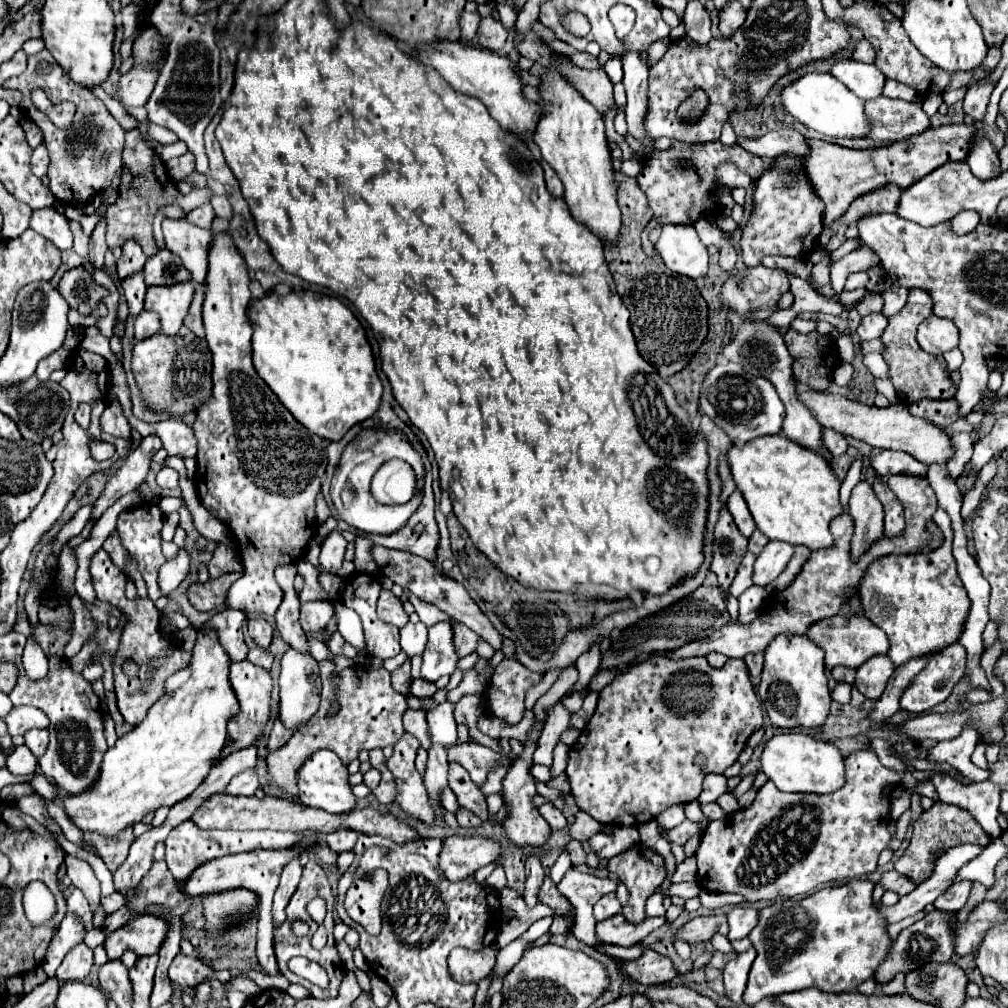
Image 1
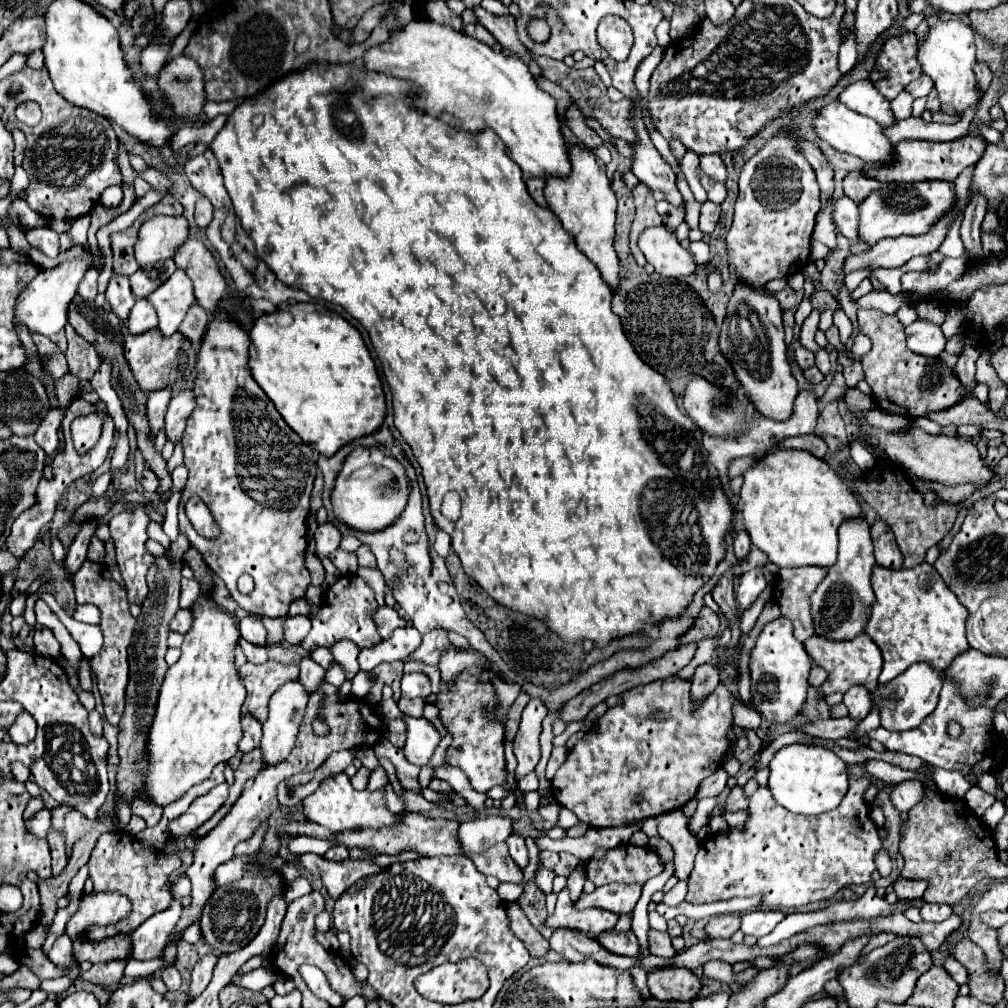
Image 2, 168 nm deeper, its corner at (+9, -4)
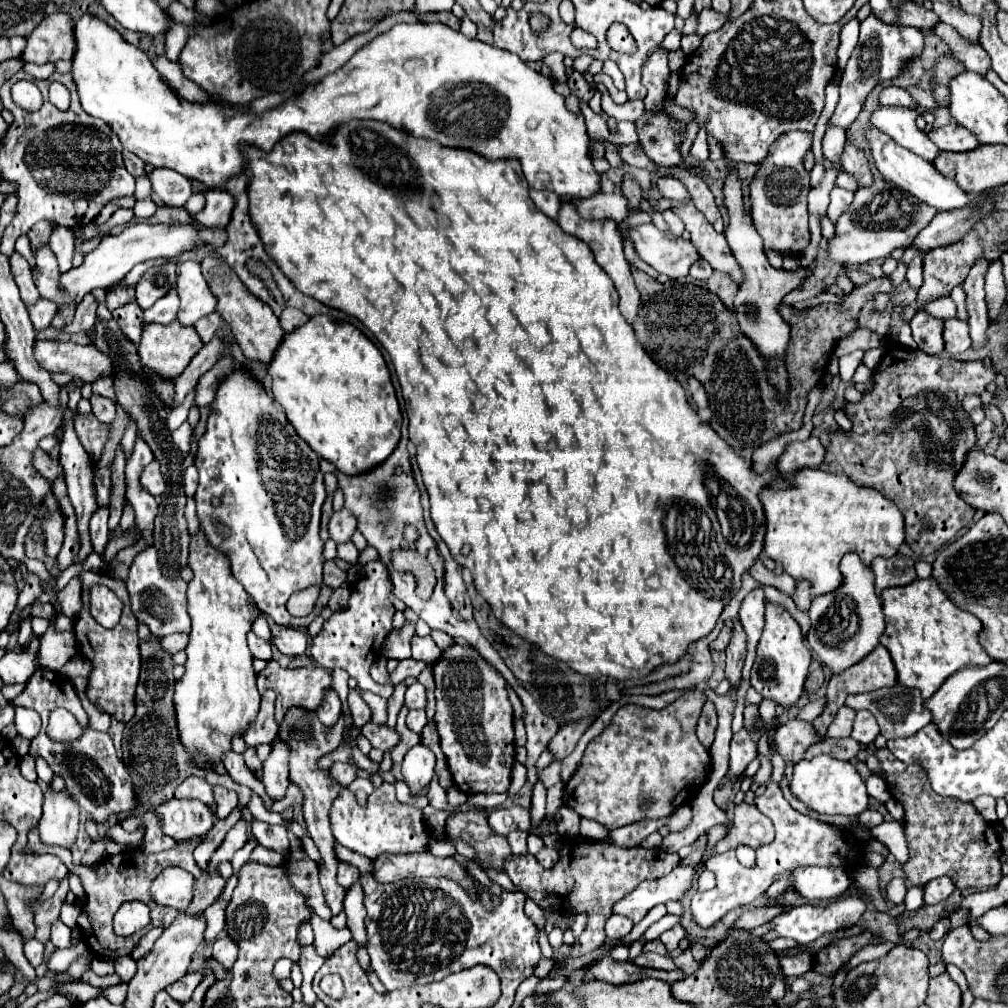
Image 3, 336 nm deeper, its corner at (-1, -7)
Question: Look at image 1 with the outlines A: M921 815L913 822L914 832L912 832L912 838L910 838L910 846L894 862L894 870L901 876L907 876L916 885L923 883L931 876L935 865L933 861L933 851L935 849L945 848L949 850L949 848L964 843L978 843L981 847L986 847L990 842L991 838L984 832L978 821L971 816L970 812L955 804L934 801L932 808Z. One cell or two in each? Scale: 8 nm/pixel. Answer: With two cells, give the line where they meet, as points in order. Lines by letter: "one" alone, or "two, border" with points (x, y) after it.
A: one

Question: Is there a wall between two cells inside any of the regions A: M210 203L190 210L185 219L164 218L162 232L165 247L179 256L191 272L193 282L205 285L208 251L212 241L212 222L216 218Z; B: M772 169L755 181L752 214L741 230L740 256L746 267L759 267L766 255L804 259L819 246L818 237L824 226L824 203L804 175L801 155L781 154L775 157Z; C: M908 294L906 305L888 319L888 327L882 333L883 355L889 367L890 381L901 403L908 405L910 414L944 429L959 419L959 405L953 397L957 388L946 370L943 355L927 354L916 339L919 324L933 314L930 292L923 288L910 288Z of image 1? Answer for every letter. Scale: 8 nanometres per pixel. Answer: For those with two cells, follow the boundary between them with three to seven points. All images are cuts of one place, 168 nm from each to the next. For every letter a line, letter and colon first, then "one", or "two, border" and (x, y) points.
A: two, border (185, 218), (190, 223), (210, 230)
B: one
C: two, border (953, 397), (924, 397), (906, 404)

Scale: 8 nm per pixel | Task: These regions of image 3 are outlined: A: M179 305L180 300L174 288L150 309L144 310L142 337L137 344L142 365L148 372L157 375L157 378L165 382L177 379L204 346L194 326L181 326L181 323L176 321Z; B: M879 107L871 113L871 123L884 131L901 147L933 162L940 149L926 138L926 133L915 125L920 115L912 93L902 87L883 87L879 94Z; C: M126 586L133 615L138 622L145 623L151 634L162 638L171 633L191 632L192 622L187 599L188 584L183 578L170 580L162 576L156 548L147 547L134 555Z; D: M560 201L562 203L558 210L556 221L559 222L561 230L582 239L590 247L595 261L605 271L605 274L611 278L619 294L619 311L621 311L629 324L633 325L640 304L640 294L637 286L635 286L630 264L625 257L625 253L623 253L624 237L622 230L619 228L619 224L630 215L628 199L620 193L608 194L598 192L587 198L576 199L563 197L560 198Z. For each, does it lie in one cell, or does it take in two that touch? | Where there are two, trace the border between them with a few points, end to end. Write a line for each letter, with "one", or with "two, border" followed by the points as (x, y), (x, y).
A: two, border (175, 320), (167, 324), (159, 324), (157, 322), (144, 324)
B: two, border (879, 104), (899, 105), (918, 110)
C: one
D: two, border (562, 202), (572, 201), (578, 212), (586, 219), (612, 218), (618, 224)

